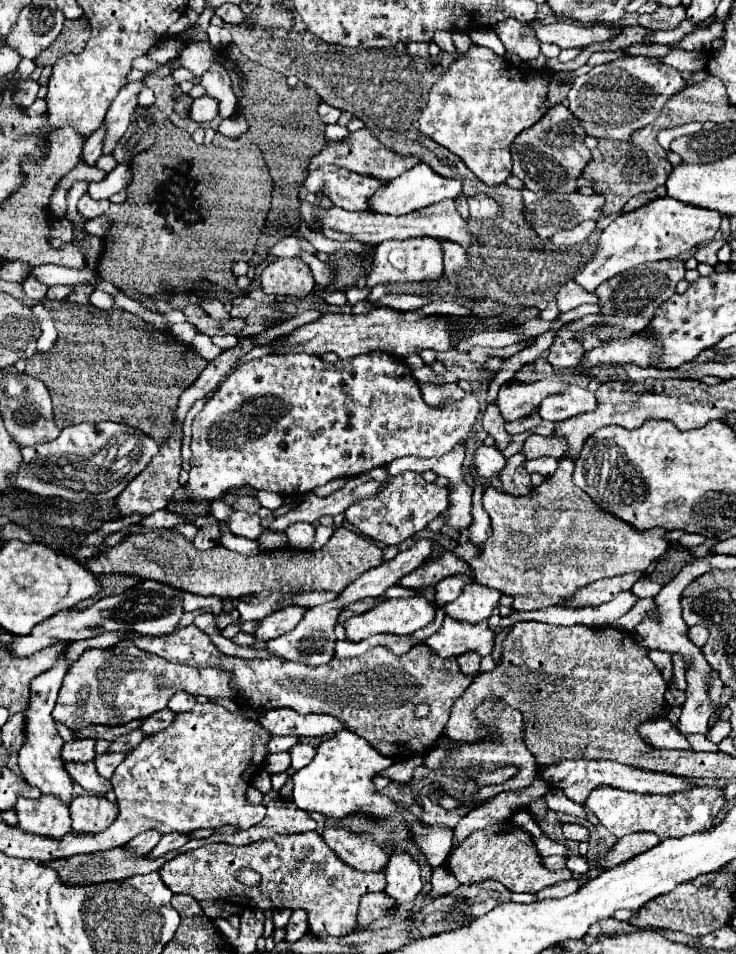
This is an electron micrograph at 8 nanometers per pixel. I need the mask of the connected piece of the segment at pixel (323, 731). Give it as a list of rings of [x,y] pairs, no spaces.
[[[278,708],[260,716],[260,724],[270,730],[274,736],[332,736],[344,726],[326,714],[298,714],[288,708]]]

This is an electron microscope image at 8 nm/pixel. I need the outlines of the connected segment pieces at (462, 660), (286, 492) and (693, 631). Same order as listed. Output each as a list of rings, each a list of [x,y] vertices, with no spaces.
[[[462,654],[456,658],[458,660],[458,666],[462,670],[462,674],[468,674],[468,676],[478,676],[480,674],[480,656],[478,654]]]
[[[266,354],[258,360],[240,364],[232,370],[232,374],[228,374],[228,378],[218,386],[218,390],[206,400],[204,410],[194,418],[192,422],[192,458],[190,458],[190,472],[188,472],[188,482],[184,484],[186,488],[186,498],[190,502],[212,502],[218,496],[222,496],[226,490],[230,488],[240,488],[240,486],[252,486],[256,490],[272,490],[280,496],[304,496],[308,492],[312,492],[316,486],[326,484],[334,478],[350,478],[356,474],[364,474],[368,470],[380,468],[380,466],[388,466],[394,458],[398,456],[420,456],[420,458],[434,458],[434,456],[442,456],[446,452],[450,452],[458,442],[466,442],[466,438],[470,436],[476,418],[480,412],[480,402],[474,394],[466,394],[464,400],[460,402],[452,402],[446,404],[442,408],[430,408],[424,404],[422,394],[420,394],[420,386],[416,382],[416,378],[412,376],[412,370],[404,364],[404,360],[392,356],[392,354],[360,354],[356,358],[350,360],[338,360],[336,364],[328,364],[322,358],[314,358],[308,354],[290,354],[290,356],[278,356],[276,354]]]
[[[688,626],[686,636],[690,638],[692,644],[696,644],[698,648],[702,648],[704,642],[708,640],[708,628],[706,626]]]

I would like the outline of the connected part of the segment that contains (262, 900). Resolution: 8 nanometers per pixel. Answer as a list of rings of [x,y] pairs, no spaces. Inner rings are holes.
[[[318,832],[276,836],[250,846],[206,844],[178,854],[160,870],[162,882],[174,894],[188,894],[200,900],[226,900],[246,908],[290,908],[304,910],[308,916],[308,934],[314,938],[346,936],[354,930],[358,900],[368,892],[384,892],[384,872],[358,872],[344,864],[322,840]],[[238,868],[254,868],[262,874],[258,888],[248,888],[234,878]]]

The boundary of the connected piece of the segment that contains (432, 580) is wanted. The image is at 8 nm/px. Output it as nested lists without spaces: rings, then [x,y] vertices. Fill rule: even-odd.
[[[442,550],[436,560],[428,560],[428,562],[424,562],[424,566],[418,566],[416,570],[412,570],[404,578],[400,578],[400,586],[420,590],[426,586],[436,586],[440,580],[444,580],[448,576],[456,576],[456,574],[472,576],[472,570],[466,562],[454,558],[448,550]]]

